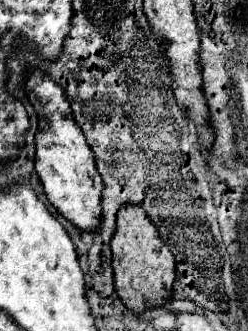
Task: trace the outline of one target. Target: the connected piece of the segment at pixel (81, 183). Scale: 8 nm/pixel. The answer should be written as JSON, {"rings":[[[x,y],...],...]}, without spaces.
{"rings":[[[35,68],[27,74],[23,88],[39,118],[39,128],[35,134],[35,170],[45,188],[47,200],[77,228],[97,228],[101,214],[101,176],[95,168],[93,152],[87,146],[81,128],[77,128],[63,86],[51,80],[41,68]]]}

